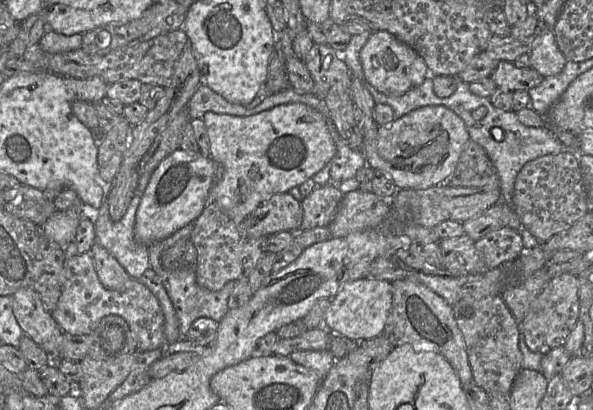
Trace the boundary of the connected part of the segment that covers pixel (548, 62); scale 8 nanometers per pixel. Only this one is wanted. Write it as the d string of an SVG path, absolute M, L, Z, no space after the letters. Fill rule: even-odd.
M544 28L537 35L529 57L531 68L544 77L560 73L567 62L566 57L557 45L552 28Z

